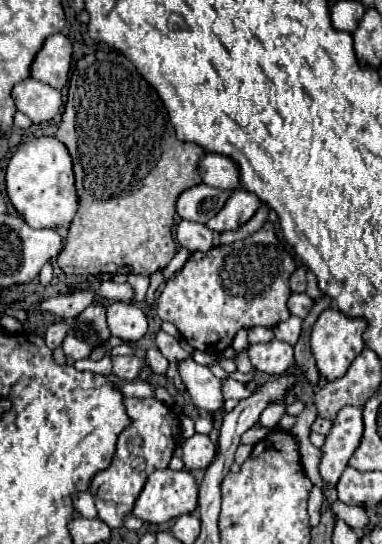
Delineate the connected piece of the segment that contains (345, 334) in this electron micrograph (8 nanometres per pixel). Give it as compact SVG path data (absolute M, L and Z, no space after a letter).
M326 309L318 317L318 321L312 329L310 351L316 359L316 367L318 367L320 377L324 377L326 381L336 381L336 379L344 377L344 373L350 369L352 361L364 349L364 341L362 341L364 329L366 329L366 319L348 319L344 313L334 311L334 309Z

